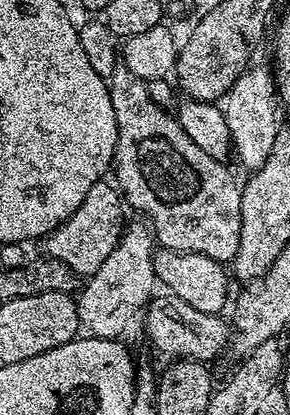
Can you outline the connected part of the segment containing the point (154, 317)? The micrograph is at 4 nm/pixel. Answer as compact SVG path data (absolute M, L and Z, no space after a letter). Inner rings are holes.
M161 292L150 299L145 308L145 332L150 342L169 358L191 359L199 362L211 362L228 344L233 330L222 315L196 311L191 304L168 292Z

